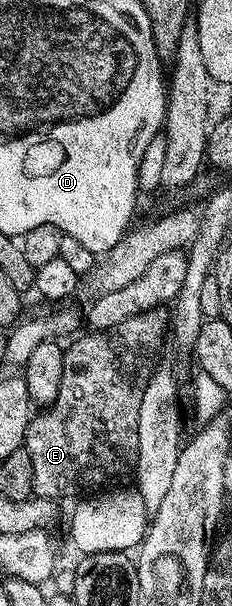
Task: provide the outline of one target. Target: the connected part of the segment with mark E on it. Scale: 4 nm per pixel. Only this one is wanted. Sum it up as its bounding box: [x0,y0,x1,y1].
[24,309,171,500]

